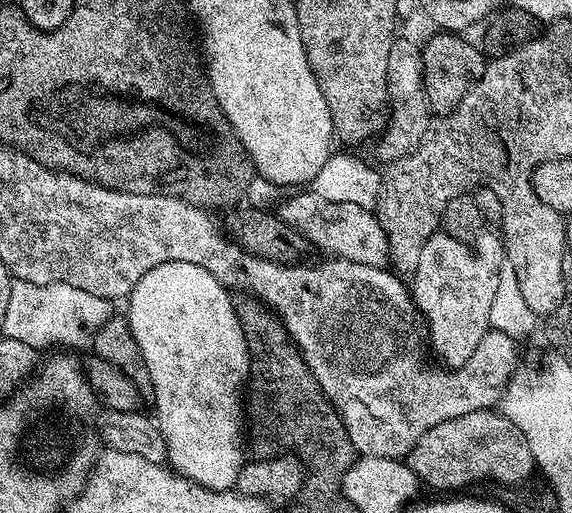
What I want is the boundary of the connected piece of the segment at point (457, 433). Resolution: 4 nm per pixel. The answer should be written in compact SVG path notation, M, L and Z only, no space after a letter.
M496 409L471 411L434 425L417 441L406 462L417 479L444 491L440 493L452 493L455 487L480 483L483 479L493 479L496 485L523 483L531 480L537 470L536 458L524 434Z

